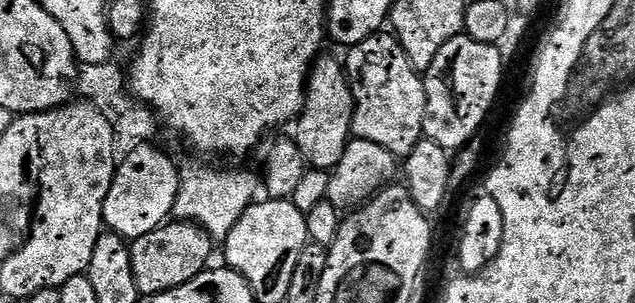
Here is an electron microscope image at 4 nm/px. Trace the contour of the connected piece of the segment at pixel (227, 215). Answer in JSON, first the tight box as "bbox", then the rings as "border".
{"bbox":[172,169,262,243],"border":[[[201,169],[198,173],[186,172],[181,178],[172,216],[179,221],[193,222],[214,242],[224,243],[247,210],[258,200],[257,192],[262,192],[262,189],[258,174],[256,177],[245,169]]]}

